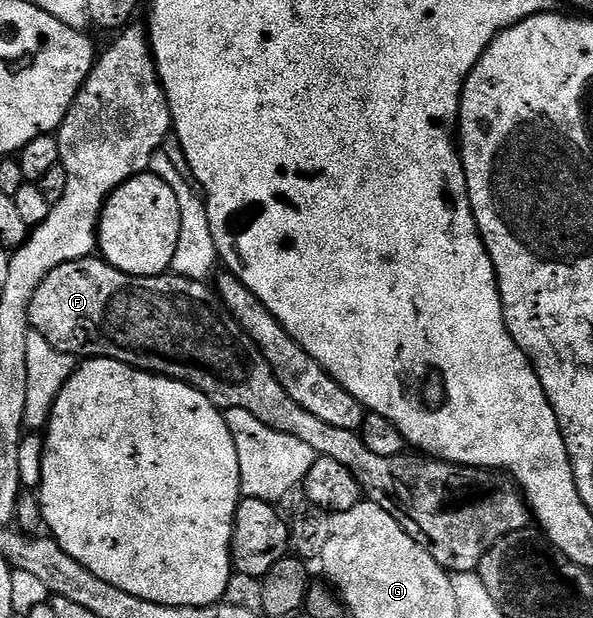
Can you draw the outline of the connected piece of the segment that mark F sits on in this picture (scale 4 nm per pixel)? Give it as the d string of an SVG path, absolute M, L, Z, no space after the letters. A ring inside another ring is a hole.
M92 255L90 257L82 257L76 261L70 261L69 263L61 263L61 267L54 269L41 283L41 287L37 287L29 307L29 315L31 316L32 330L45 335L45 339L49 339L49 343L53 343L53 347L57 351L65 351L70 357L76 359L108 357L114 361L132 365L135 369L143 369L147 373L158 373L161 377L172 377L175 381L186 381L187 384L206 395L221 411L229 409L249 411L249 415L253 415L253 419L261 419L261 423L265 423L265 427L269 427L273 431L281 431L285 435L293 435L293 439L301 439L301 443L306 443L308 447L313 447L316 455L328 457L329 459L337 459L337 463L341 463L341 467L349 467L349 471L353 471L357 483L363 489L366 500L377 503L377 507L389 511L389 515L393 515L393 519L397 519L397 523L401 523L403 530L417 544L425 547L425 551L429 551L429 555L433 555L433 559L437 559L437 563L441 568L446 569L450 574L476 572L481 559L491 550L492 545L497 544L502 537L509 535L513 531L521 531L528 528L529 510L523 491L506 472L494 469L474 469L471 465L454 465L451 461L441 461L426 455L411 455L415 457L407 457L408 455L400 455L398 457L377 455L374 451L369 451L369 447L365 447L365 443L360 439L358 432L345 431L345 427L333 427L329 423L324 423L322 419L317 419L317 415L309 415L309 411L305 411L305 407L300 407L298 403L293 403L293 399L289 399L285 387L281 387L281 383L277 383L277 375L273 375L269 363L263 358L261 351L253 343L253 339L235 322L234 317L224 310L218 293L215 292L210 284L194 281L193 278L177 277L174 275L131 277L127 273L117 271L117 267L113 267L107 261Z

